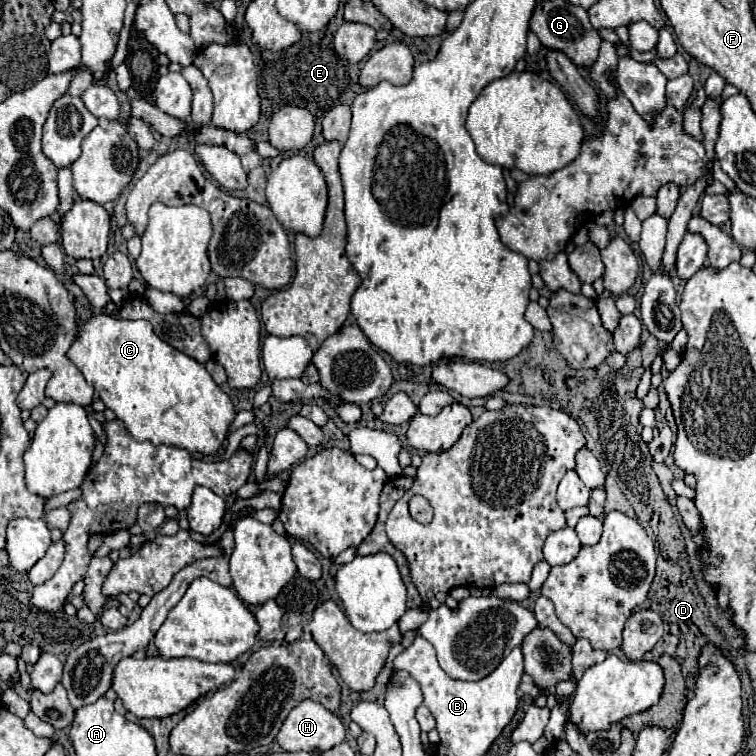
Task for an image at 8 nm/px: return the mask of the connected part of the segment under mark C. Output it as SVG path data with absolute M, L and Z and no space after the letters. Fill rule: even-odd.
M107 314L91 316L79 324L79 332L67 358L83 372L85 380L95 386L95 392L99 392L103 404L115 412L129 434L139 442L149 440L155 446L171 444L207 456L219 450L227 428L235 418L235 408L229 396L213 382L205 366L163 342L147 320L117 320Z

